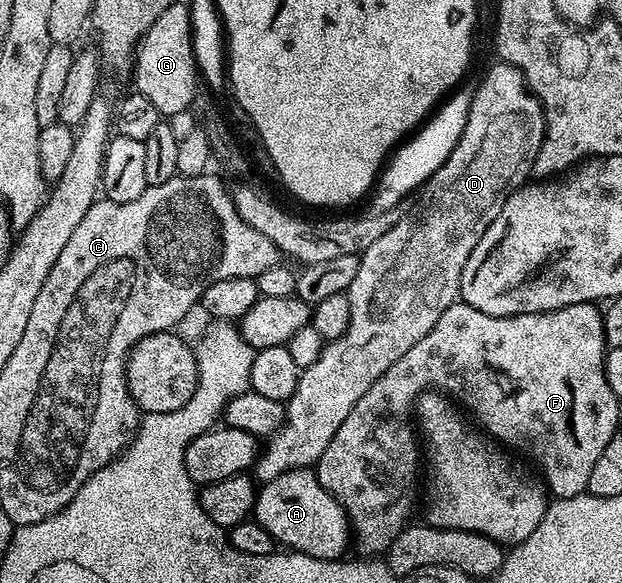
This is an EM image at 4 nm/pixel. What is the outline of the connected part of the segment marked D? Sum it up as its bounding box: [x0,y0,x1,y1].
[254,61,544,483]

